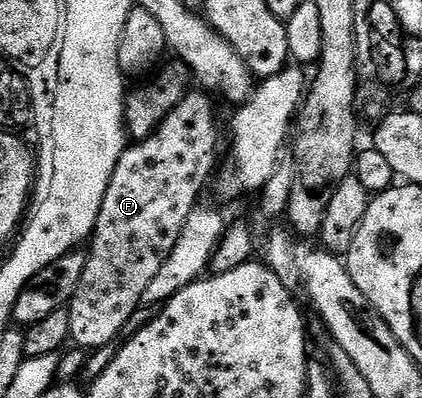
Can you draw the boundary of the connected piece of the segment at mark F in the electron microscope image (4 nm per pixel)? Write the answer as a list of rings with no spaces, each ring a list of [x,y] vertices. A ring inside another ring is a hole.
[[[190,90],[153,134],[126,146],[115,165],[115,173],[111,173],[95,229],[87,243],[83,277],[79,277],[79,289],[75,289],[67,308],[71,317],[69,338],[86,352],[93,353],[122,338],[121,330],[132,321],[137,310],[142,310],[147,285],[163,269],[163,261],[171,257],[171,249],[175,249],[187,217],[202,202],[201,190],[208,185],[217,167],[217,142],[221,139],[217,132],[217,111],[208,97],[204,90]]]

